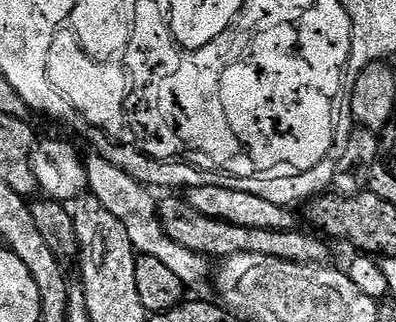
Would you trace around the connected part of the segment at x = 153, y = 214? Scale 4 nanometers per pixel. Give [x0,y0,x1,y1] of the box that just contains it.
[84,155,209,287]

